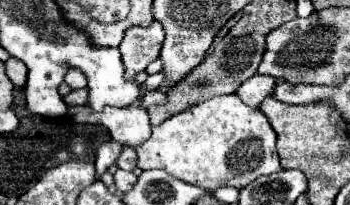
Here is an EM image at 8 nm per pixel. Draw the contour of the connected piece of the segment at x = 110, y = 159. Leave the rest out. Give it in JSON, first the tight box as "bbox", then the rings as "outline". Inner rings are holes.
{"bbox":[95,141,121,177],"outline":[[[107,141],[97,149],[97,161],[95,161],[97,177],[103,175],[109,169],[109,165],[113,165],[117,161],[119,153],[121,153],[121,145],[117,145],[115,141]]]}

